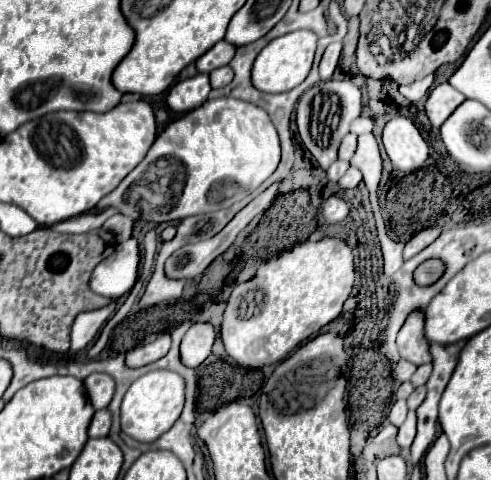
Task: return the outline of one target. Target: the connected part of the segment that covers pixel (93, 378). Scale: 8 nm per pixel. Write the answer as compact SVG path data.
M93 373L89 375L85 381L83 381L85 389L87 389L87 397L89 397L89 403L93 405L95 411L99 409L105 409L113 397L113 391L115 391L115 383L109 375L105 373Z

